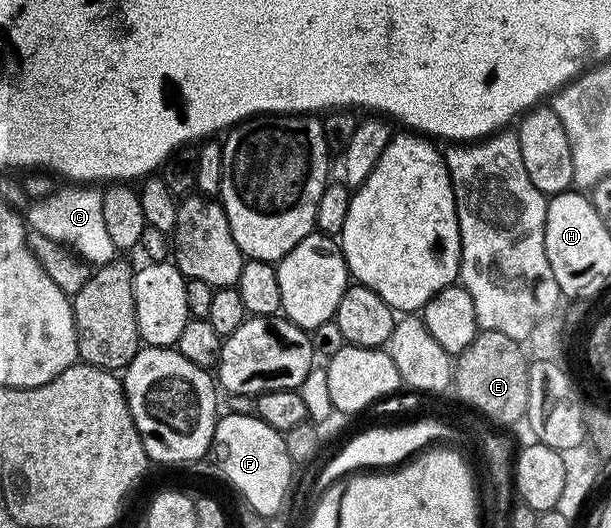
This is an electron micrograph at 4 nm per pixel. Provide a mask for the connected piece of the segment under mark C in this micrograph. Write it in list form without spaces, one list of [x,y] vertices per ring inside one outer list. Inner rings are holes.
[[[65,184],[54,189],[41,201],[34,201],[27,210],[27,226],[29,230],[41,232],[57,241],[73,252],[79,250],[113,250],[113,245],[107,233],[103,220],[103,200],[101,190],[86,188],[81,184]]]

